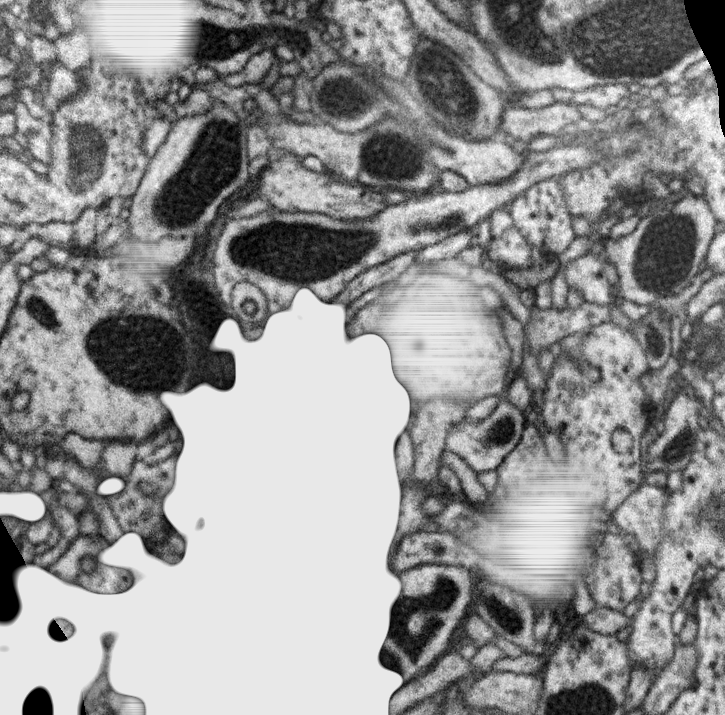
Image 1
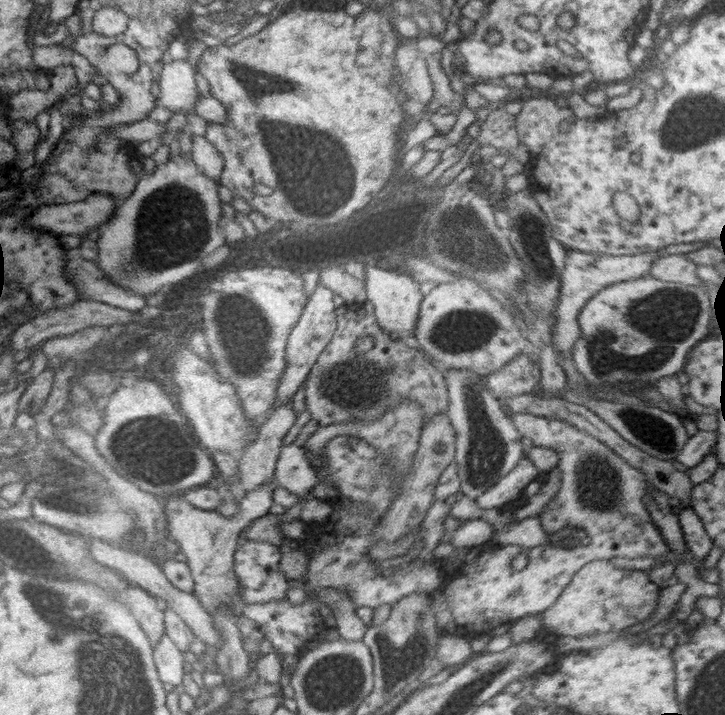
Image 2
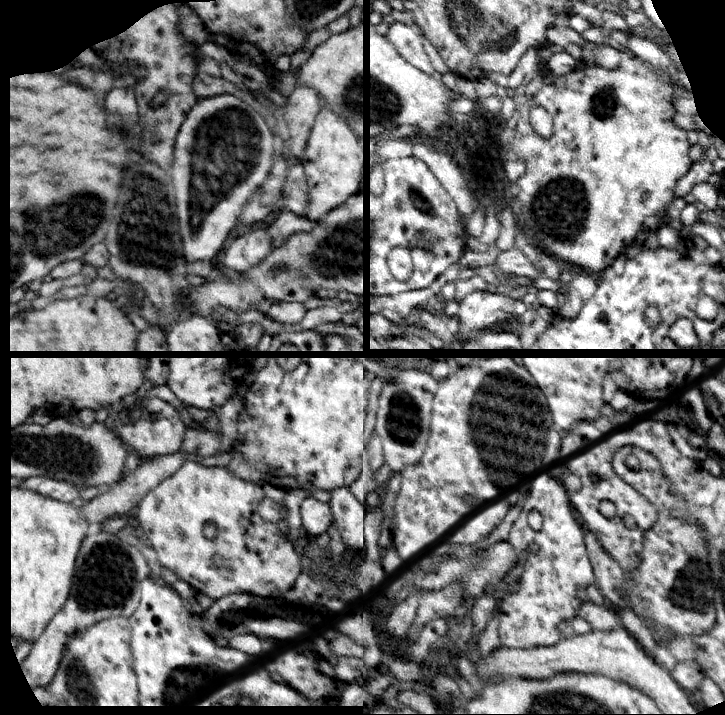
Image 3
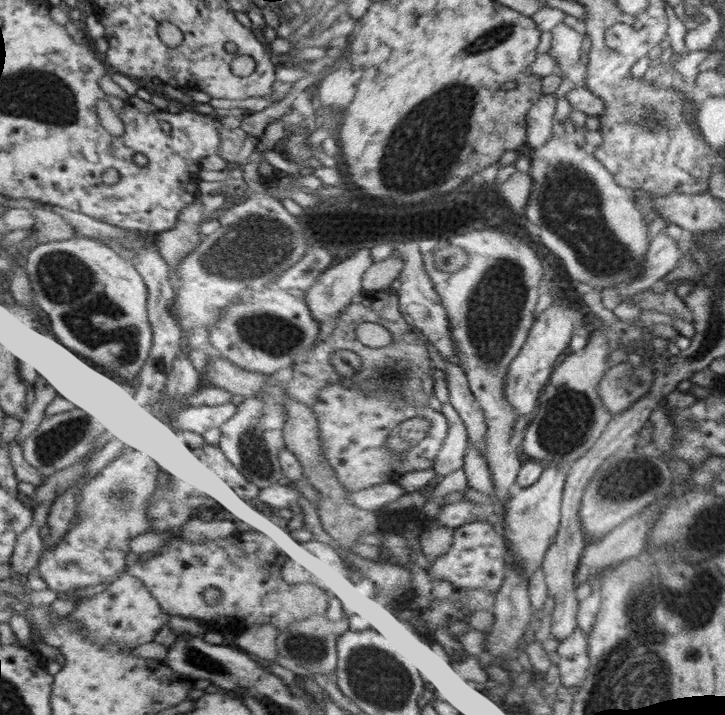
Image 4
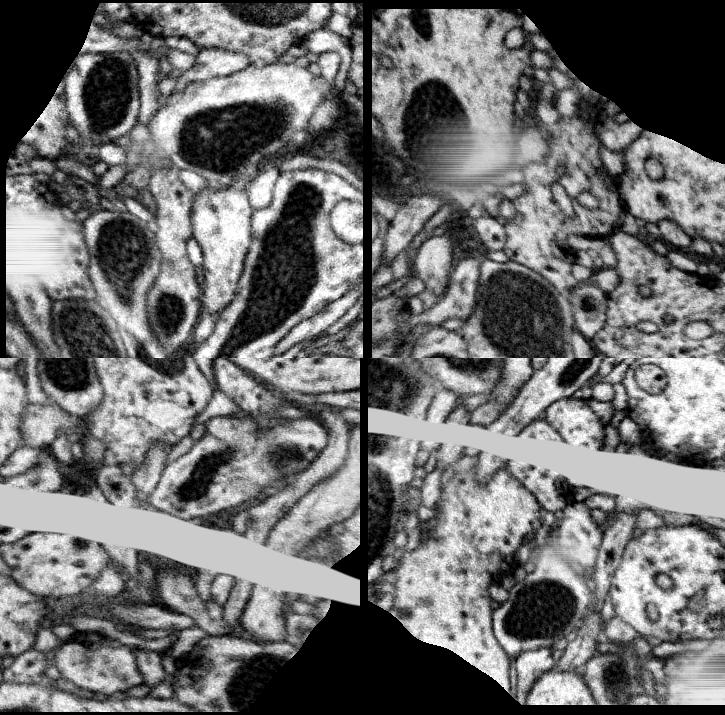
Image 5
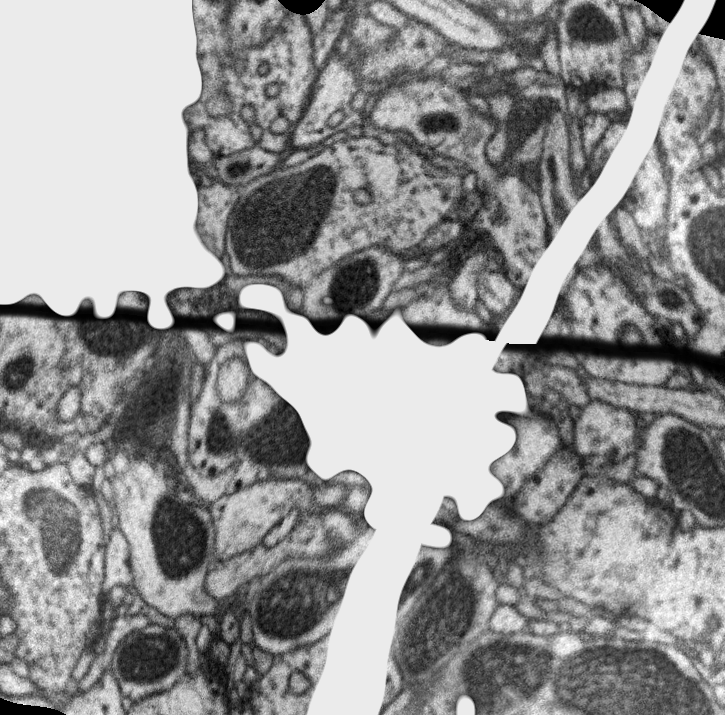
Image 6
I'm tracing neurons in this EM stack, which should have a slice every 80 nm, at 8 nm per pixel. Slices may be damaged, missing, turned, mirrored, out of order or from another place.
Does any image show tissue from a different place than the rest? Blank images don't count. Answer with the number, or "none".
none

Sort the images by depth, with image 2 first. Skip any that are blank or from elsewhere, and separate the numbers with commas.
2, 4, 1, 5, 6, 3

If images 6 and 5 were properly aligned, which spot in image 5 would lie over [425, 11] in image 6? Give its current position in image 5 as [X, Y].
[320, 492]

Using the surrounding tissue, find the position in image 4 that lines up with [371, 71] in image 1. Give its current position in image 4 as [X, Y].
[644, 413]

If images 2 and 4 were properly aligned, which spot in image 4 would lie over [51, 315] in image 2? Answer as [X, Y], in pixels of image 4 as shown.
[671, 302]

